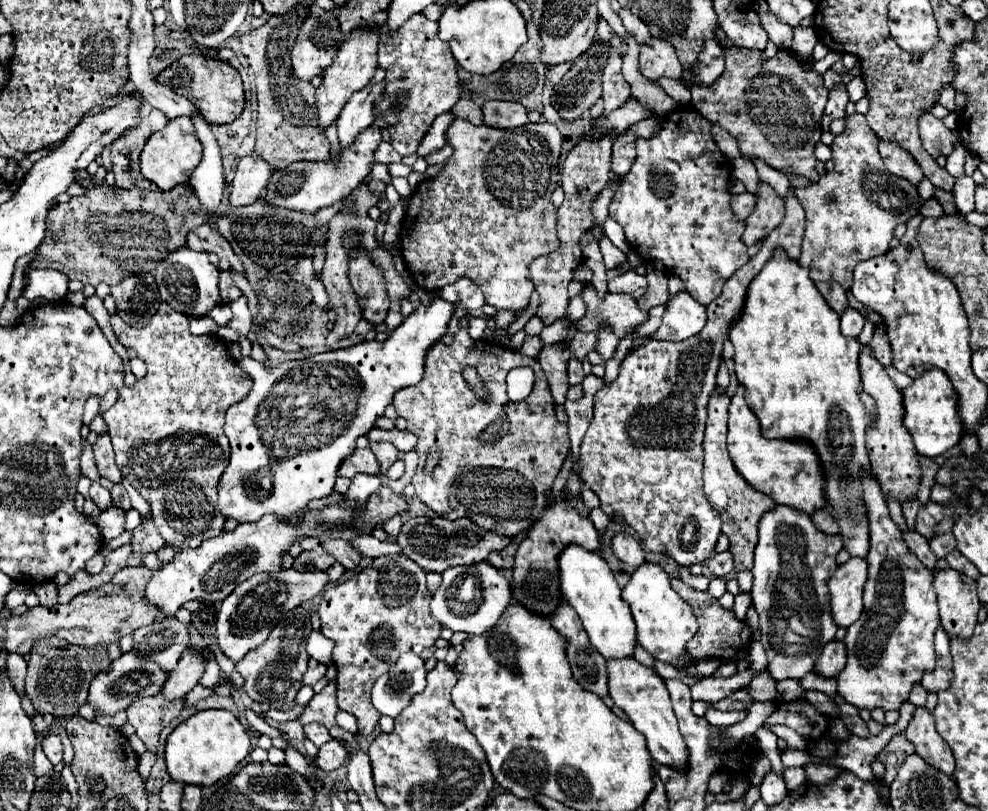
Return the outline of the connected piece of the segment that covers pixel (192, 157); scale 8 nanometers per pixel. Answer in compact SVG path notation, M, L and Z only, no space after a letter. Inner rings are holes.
M180 116L180 118L170 120L164 130L154 132L148 138L148 142L140 154L140 168L142 168L142 176L146 180L154 182L162 192L166 192L180 184L186 184L190 180L190 174L194 172L194 168L200 164L200 160L202 160L202 144L196 136L194 124L188 116Z

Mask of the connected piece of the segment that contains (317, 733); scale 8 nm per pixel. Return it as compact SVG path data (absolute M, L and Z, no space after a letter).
M314 722L314 724L306 724L306 726L304 726L304 736L306 736L308 740L312 740L318 748L330 740L328 728L322 726L322 724L318 724L318 722Z

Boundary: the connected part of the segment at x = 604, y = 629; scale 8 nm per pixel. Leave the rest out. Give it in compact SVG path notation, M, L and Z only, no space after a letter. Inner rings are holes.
M570 546L562 550L560 562L560 586L568 604L576 610L582 626L590 638L590 644L606 658L630 658L636 646L636 624L630 616L628 604L620 598L620 588L614 580L606 560L598 554L584 552L584 548Z

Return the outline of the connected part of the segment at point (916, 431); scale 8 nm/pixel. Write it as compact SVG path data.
M930 368L922 376L918 376L912 386L904 388L902 392L902 406L904 406L904 420L902 424L910 432L916 450L922 456L936 458L944 454L948 448L956 446L964 434L958 410L956 410L956 392L948 380L948 376L938 370Z

